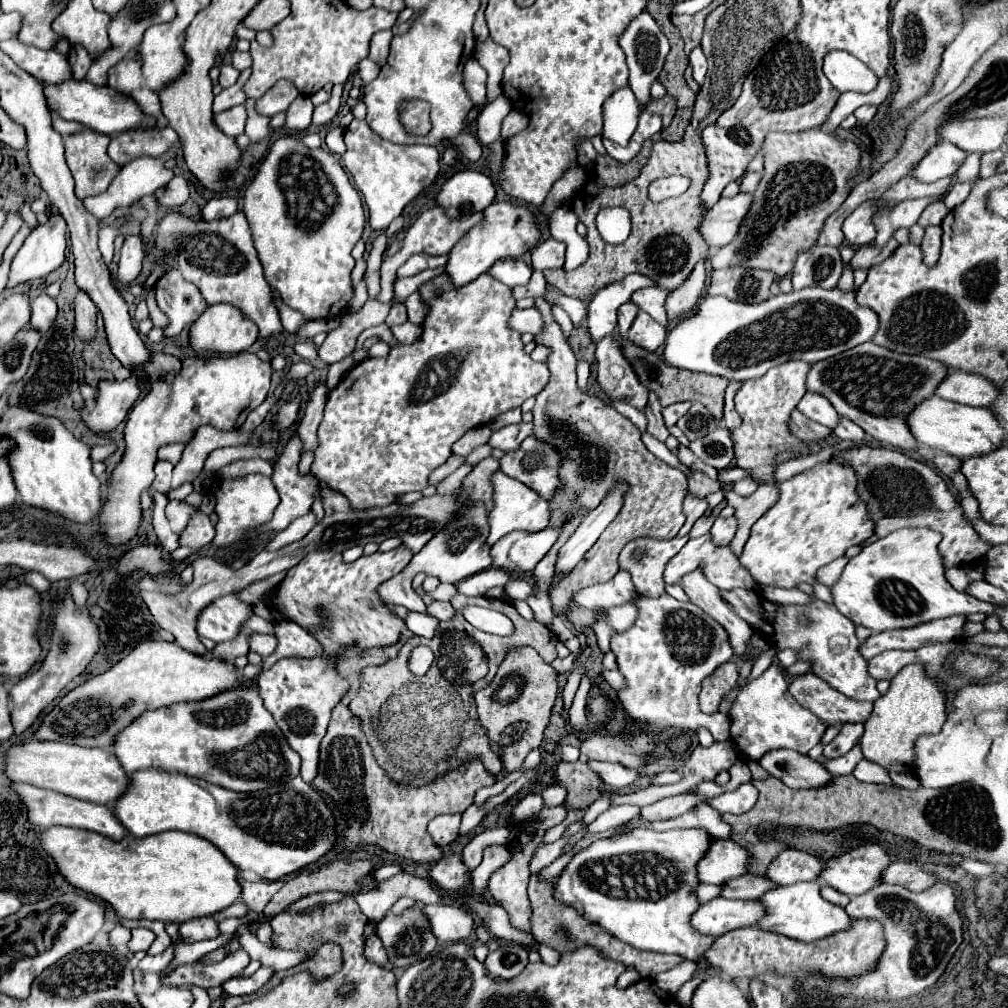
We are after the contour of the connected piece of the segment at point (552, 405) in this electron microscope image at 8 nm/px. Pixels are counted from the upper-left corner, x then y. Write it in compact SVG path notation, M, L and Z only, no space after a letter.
M535 298L534 301L534 307L539 309L545 319L545 329L537 337L537 343L551 347L553 353L549 357L551 379L545 385L545 389L537 395L537 403L533 407L533 435L537 439L545 439L563 453L563 467L559 475L565 487L563 491L559 491L559 499L567 495L567 499L571 499L575 507L593 509L601 503L611 485L619 481L619 477L623 477L623 481L629 483L629 493L623 511L617 515L615 523L607 527L607 531L599 537L595 547L587 551L579 565L553 587L553 609L557 613L563 613L577 591L595 583L605 583L619 571L617 559L621 549L629 541L637 537L651 537L661 541L677 537L679 529L685 525L685 515L681 507L687 495L687 479L681 469L669 467L667 463L659 461L643 445L639 429L627 417L619 415L615 409L601 409L603 403L597 397L579 393L577 359L569 343L565 341L561 327L553 319L551 305L544 299Z

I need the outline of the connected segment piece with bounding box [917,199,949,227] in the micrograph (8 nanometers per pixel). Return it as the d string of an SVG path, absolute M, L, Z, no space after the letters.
M939 199L939 201L933 201L925 211L923 215L919 217L919 225L927 227L927 225L941 225L941 221L945 219L945 215L949 213L949 209L945 207L945 203Z

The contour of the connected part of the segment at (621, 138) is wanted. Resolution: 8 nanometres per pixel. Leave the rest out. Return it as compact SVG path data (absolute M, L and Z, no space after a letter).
M631 87L617 89L603 103L603 137L627 145L639 119L639 101Z

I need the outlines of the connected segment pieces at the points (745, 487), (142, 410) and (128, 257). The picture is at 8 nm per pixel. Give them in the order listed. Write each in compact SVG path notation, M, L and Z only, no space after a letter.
M745 477L745 479L737 481L737 483L733 485L733 489L735 489L739 495L747 497L747 495L751 495L751 493L757 489L757 483L755 483L751 477Z
M243 351L231 357L187 357L173 375L161 375L151 383L149 393L133 407L125 425L127 451L113 471L107 491L107 503L101 513L101 529L109 545L129 543L141 523L139 495L153 483L153 465L157 449L165 443L185 443L199 425L211 425L219 431L239 429L247 415L259 407L271 383L271 365L263 363L255 353Z
M129 235L121 247L121 261L119 261L119 281L131 283L137 279L143 261L143 243L135 235Z

